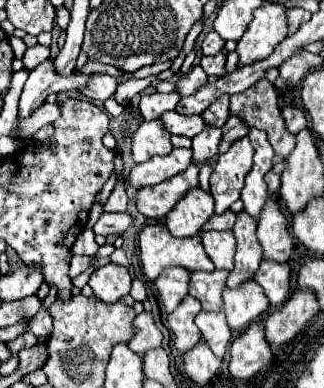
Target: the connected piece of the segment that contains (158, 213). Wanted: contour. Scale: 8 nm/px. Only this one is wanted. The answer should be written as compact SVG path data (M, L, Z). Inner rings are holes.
M190 165L182 173L158 185L140 189L136 195L138 211L150 219L164 219L166 213L174 207L174 203L178 203L178 199L184 197L186 189L198 185L198 169L198 165Z

